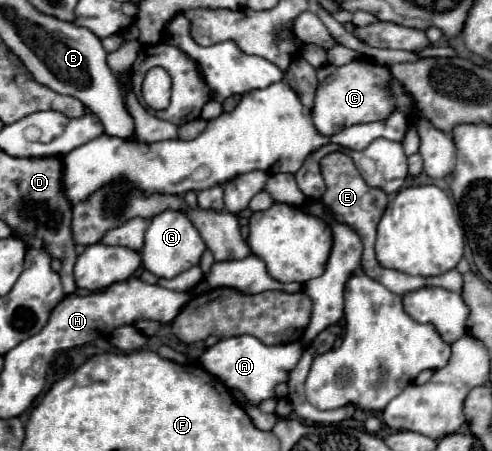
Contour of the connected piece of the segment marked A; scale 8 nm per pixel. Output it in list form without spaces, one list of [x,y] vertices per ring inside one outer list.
[[[240,335],[230,339],[220,339],[216,345],[208,347],[202,357],[200,365],[218,377],[226,387],[238,389],[250,403],[262,403],[274,397],[274,387],[288,379],[288,373],[298,363],[304,347],[300,343],[288,345],[264,345],[260,339],[252,335]]]

